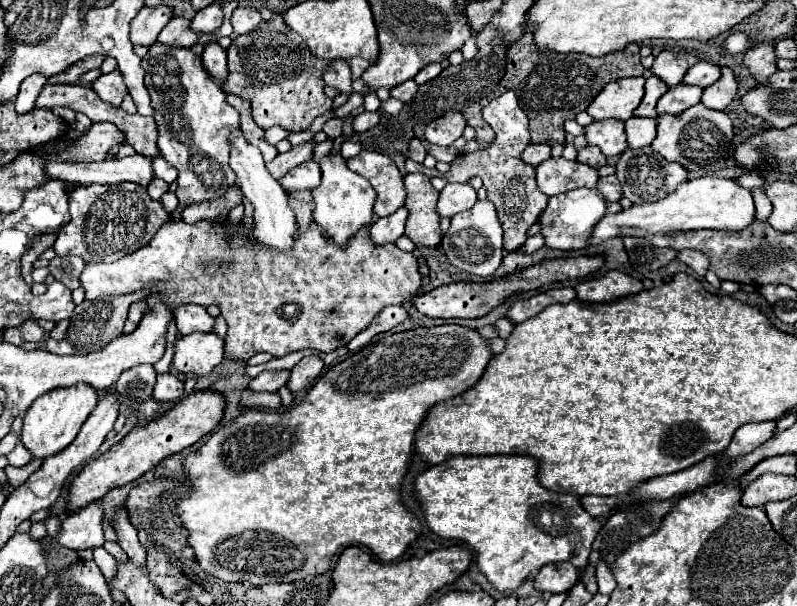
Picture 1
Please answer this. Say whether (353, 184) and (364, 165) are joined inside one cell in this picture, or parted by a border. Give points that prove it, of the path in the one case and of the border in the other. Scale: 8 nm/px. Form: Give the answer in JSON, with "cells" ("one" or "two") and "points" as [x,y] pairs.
{"cells":"two","points":[[347,160],[349,169],[367,179],[371,183],[371,187],[376,191],[374,204],[375,218]]}

